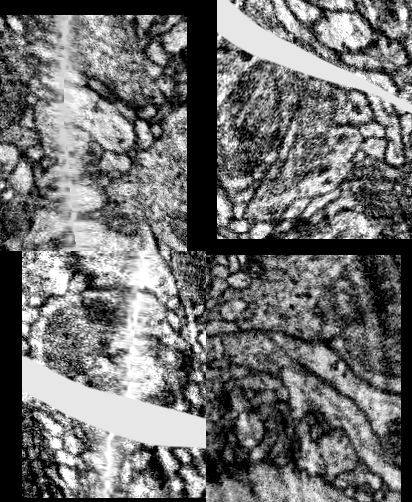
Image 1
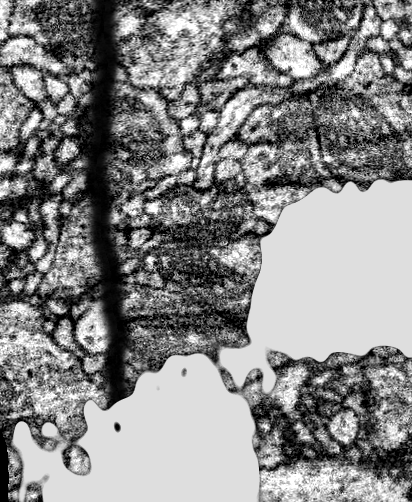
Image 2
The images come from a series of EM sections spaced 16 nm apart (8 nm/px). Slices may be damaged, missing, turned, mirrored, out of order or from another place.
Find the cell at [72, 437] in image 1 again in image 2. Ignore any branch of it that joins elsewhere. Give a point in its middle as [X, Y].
[133, 209]

